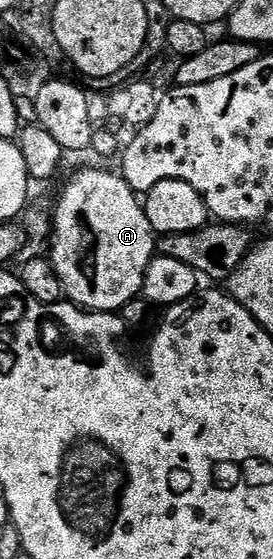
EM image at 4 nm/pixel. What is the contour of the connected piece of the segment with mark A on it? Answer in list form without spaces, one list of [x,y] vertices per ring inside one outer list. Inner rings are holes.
[[[80,170],[65,184],[64,191],[58,194],[58,197],[55,199],[55,221],[52,224],[51,244],[52,254],[50,253],[50,261],[58,272],[58,278],[64,289],[67,301],[75,302],[77,306],[87,308],[93,312],[99,312],[99,310],[119,312],[131,298],[137,297],[143,291],[146,268],[152,263],[152,259],[158,250],[158,235],[152,229],[150,220],[146,216],[143,201],[138,197],[136,191],[130,188],[130,184],[123,176],[119,173],[111,174],[108,170]]]

